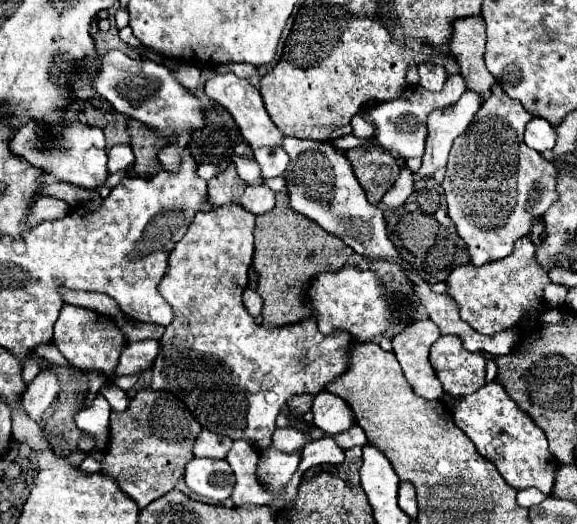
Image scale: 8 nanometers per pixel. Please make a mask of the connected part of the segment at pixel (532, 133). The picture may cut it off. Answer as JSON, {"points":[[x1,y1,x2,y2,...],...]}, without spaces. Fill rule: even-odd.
{"points":[[532,118,526,126,524,142,550,158,550,150,554,148,556,142,556,132,550,122,544,122,544,118]]}

